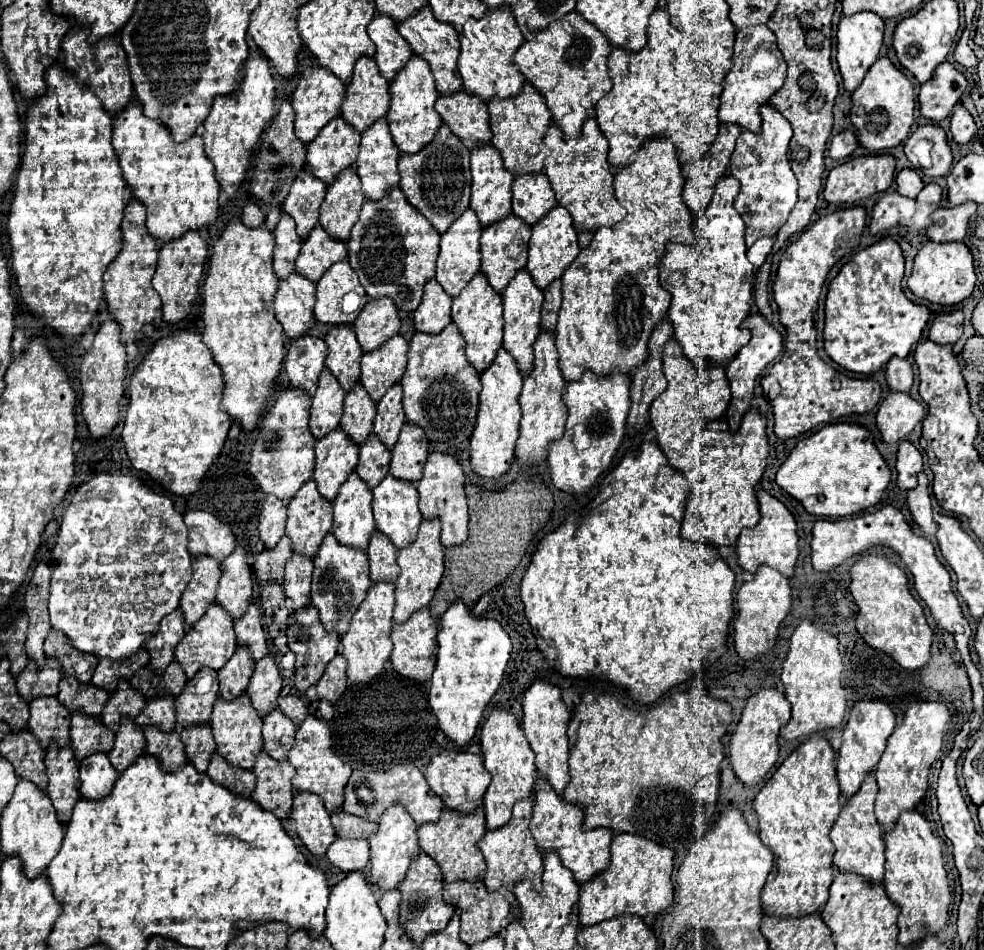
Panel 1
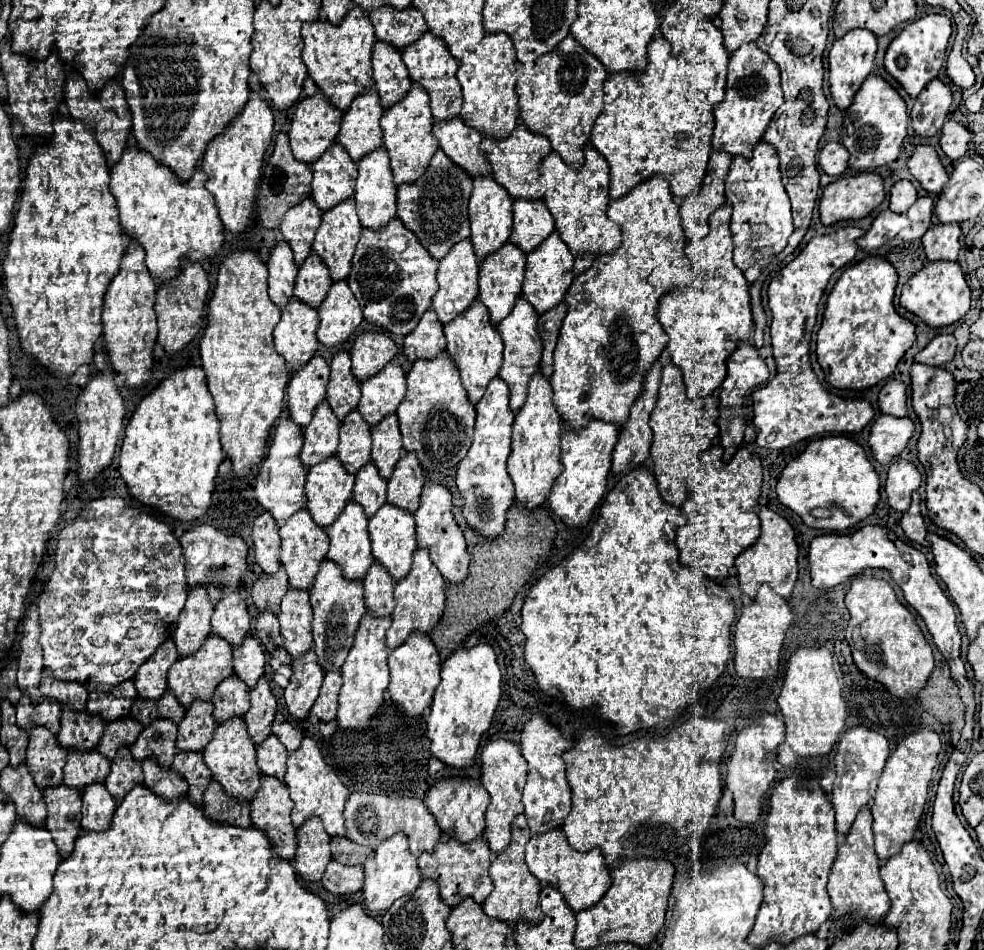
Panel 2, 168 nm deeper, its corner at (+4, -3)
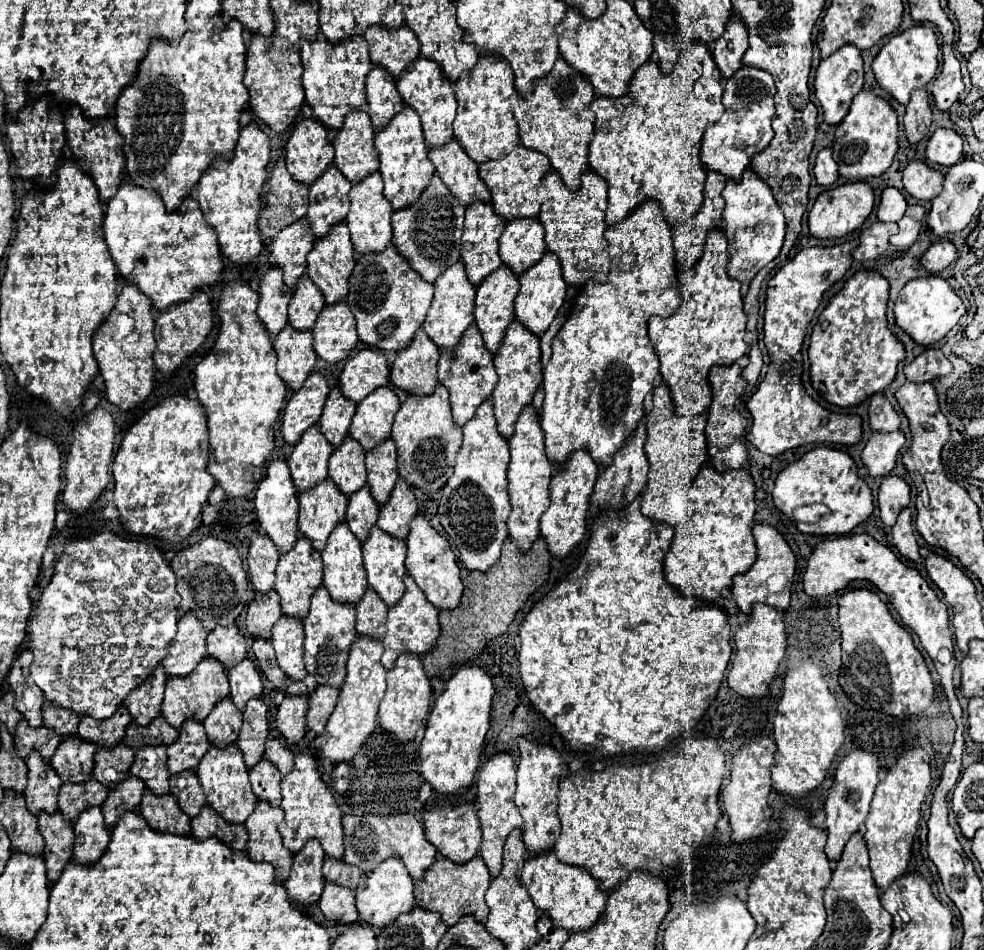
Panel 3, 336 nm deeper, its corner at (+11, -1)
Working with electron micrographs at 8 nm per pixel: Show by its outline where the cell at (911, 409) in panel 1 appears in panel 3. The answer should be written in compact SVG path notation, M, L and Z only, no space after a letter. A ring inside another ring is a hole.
M873 432L861 452L861 460L871 476L887 476L895 468L899 450L905 444L905 434L897 432Z

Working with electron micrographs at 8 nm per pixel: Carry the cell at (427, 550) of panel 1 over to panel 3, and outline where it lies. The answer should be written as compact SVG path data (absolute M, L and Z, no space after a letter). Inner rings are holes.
M407 574L405 576L405 594L403 598L389 608L389 618L387 618L387 634L383 638L385 644L385 652L381 656L381 664L385 668L393 668L393 662L397 660L397 656L401 652L417 652L417 654L425 654L429 652L429 648L433 648L437 636L439 636L439 620L437 620L437 608L433 608L433 604L429 604L429 600L425 598L425 594L421 592L421 588L417 588L415 580Z

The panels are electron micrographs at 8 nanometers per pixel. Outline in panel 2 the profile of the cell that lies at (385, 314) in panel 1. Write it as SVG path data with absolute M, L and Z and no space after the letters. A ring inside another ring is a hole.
M364 332L356 338L350 358L352 358L352 374L358 382L366 382L376 376L388 362L394 360L398 348L390 336L380 332Z

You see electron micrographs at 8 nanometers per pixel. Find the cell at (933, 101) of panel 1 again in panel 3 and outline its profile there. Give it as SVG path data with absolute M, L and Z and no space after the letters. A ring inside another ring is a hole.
M925 88L913 90L911 100L907 104L907 112L903 118L905 124L905 136L909 142L919 142L929 134L933 120L933 112L929 106L929 94Z

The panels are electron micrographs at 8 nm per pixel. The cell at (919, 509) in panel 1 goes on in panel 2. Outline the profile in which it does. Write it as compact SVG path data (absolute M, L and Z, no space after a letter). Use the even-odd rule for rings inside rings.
M912 494L912 502L910 502L910 508L906 510L906 514L902 516L902 522L900 522L904 534L908 540L916 542L916 544L924 544L924 538L926 538L926 526L924 526L924 520L922 520L922 514L920 514L920 498L918 494Z

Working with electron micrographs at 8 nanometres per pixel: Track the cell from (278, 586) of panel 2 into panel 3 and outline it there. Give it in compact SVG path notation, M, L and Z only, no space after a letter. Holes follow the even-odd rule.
M265 592L257 594L255 600L247 606L247 630L253 638L271 638L271 628L281 616L279 608L279 596L277 592Z

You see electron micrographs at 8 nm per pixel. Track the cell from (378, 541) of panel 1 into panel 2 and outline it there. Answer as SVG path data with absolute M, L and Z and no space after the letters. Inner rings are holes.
M374 562L364 578L364 600L368 612L372 612L374 616L392 616L394 582L378 562Z

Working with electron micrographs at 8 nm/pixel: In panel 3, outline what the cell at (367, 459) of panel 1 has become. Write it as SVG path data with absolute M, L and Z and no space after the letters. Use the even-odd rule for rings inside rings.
M365 484L361 490L357 490L355 494L349 496L347 502L347 524L351 528L351 532L363 542L369 536L371 526L377 522L377 512L379 512L379 504L377 500L371 496L371 488Z

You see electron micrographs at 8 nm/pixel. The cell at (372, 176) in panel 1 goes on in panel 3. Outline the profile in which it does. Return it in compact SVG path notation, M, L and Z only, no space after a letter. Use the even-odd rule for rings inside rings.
M371 172L365 180L357 182L351 192L351 208L347 214L347 226L351 230L351 242L357 254L365 252L381 252L391 242L391 204L383 196L383 180L379 172Z

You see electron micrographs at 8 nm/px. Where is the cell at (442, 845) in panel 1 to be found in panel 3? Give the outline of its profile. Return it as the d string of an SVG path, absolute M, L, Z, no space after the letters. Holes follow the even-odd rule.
M475 856L463 864L451 862L449 858L437 858L433 862L433 868L425 872L425 880L415 880L415 900L417 906L439 912L447 926L453 926L465 914L473 914L477 920L485 922L489 914L489 908L485 904L485 890L489 882L489 868L485 868L481 856Z

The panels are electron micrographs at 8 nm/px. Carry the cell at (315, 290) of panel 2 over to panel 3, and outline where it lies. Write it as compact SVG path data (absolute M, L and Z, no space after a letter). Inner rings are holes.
M303 274L289 302L289 324L297 330L311 330L323 306L325 296L321 296L319 288L309 280L307 274Z

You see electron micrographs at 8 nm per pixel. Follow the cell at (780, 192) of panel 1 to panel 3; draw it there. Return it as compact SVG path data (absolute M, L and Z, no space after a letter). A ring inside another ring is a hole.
M753 168L741 176L741 180L727 180L723 190L725 210L723 210L723 228L729 242L729 264L727 272L731 278L743 282L751 280L759 268L769 264L773 258L779 256L785 236L785 216L775 202L771 188L759 176L753 176Z

